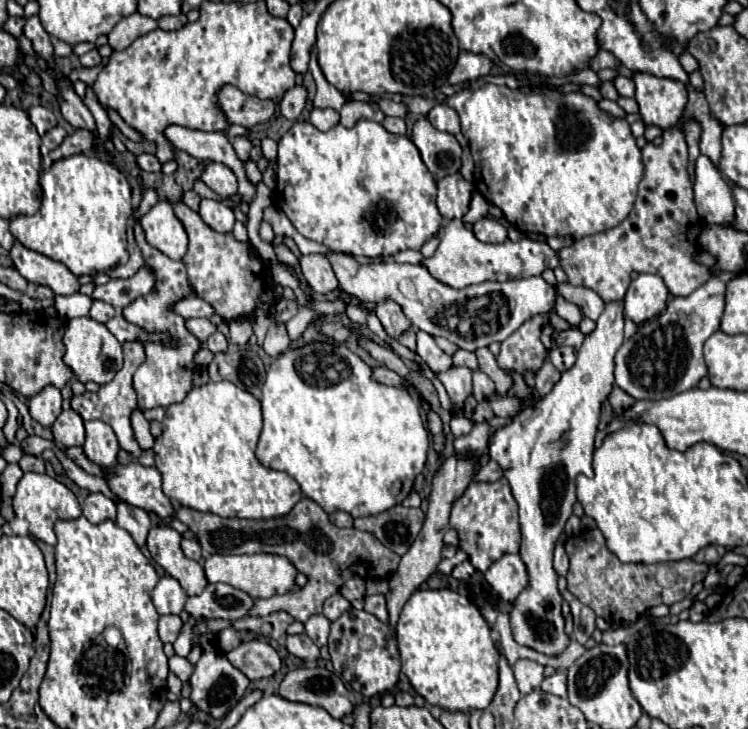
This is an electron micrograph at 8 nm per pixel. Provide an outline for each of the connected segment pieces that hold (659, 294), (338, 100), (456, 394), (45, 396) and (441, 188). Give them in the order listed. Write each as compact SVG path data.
M638 274L636 280L630 282L626 298L624 298L624 314L642 324L660 312L664 312L668 300L668 288L662 278L656 274Z
M313 49L310 54L310 62L308 69L312 72L314 80L316 80L316 86L318 86L318 92L314 96L314 106L316 108L334 108L334 110L340 110L348 98L344 92L340 92L338 88L334 88L324 76L322 76L322 70L318 66L317 51Z
M454 366L448 372L442 374L435 373L440 378L440 382L444 384L450 402L452 402L452 416L462 416L464 410L464 402L472 392L472 370L468 368L458 368Z
M46 386L36 396L30 398L30 414L36 422L50 426L62 412L62 394L54 386Z
M450 174L438 180L438 210L444 220L462 218L468 212L470 198L472 198L472 184L462 178L462 174Z

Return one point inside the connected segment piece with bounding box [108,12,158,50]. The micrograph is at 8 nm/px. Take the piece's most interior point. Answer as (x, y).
(128, 29)

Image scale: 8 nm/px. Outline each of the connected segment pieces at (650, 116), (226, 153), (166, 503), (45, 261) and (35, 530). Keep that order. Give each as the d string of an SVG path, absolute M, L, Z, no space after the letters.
M634 72L634 82L644 124L656 124L664 130L676 126L688 104L688 86L680 80L642 72Z
M172 124L172 126L164 128L164 136L176 150L182 150L194 158L200 158L200 160L222 162L228 168L232 168L238 176L238 194L246 202L252 202L256 188L248 182L246 172L244 172L244 164L240 164L240 160L236 160L236 152L232 152L232 144L224 134L190 130L190 128Z
M138 462L128 466L116 464L114 468L104 468L108 474L110 490L124 502L138 506L146 512L156 514L158 518L174 516L172 502L162 492L162 476L156 468L144 468Z
M20 242L14 244L10 256L16 264L16 270L36 284L48 286L54 294L74 294L80 288L78 276L74 276L62 262L56 262L44 254L24 248Z
M26 472L20 482L18 490L14 494L14 512L18 518L28 520L30 534L50 546L56 546L56 534L54 534L54 524L58 520L74 520L82 514L80 504L74 496L72 490L68 490L62 482L50 478L48 474L36 474L36 472Z

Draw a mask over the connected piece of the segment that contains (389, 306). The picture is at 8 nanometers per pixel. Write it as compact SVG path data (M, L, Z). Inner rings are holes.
M392 300L376 306L376 316L382 322L388 336L400 336L412 326L410 320L400 310L400 306L396 302L392 302Z

